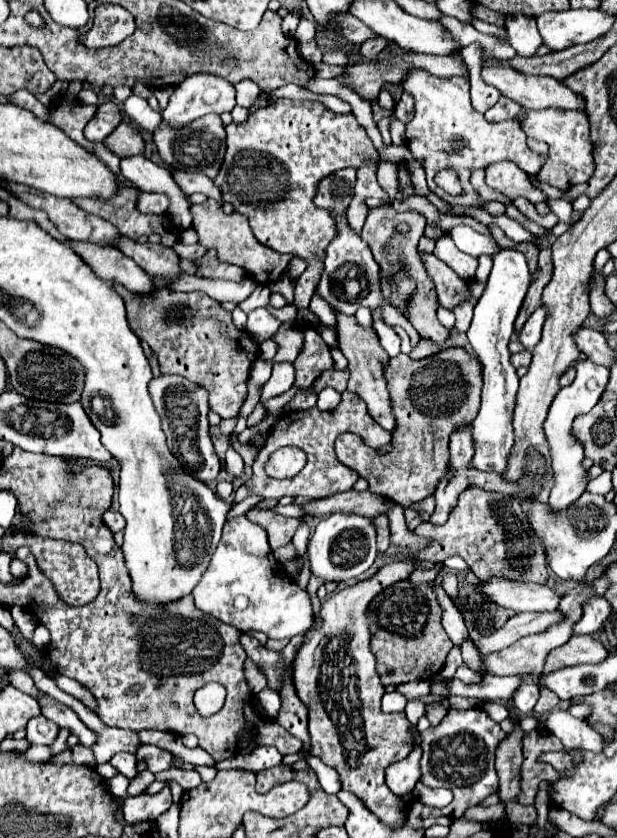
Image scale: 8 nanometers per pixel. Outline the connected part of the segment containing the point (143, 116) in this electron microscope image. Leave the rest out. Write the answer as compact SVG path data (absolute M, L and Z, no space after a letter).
M131 94L125 102L123 102L123 110L125 114L139 126L145 130L155 130L157 124L161 122L161 112L153 110L145 98L139 98L135 94Z

